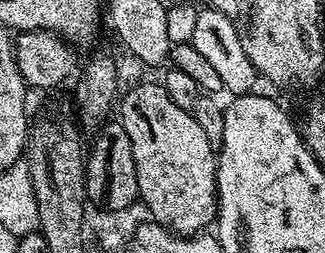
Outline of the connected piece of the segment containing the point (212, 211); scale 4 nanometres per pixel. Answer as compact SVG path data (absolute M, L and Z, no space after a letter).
M160 83L157 84L137 84L125 97L120 97L121 117L119 123L121 129L127 134L127 138L131 138L131 154L135 158L135 174L137 175L137 195L140 203L145 203L145 208L150 212L152 223L160 224L169 232L175 232L179 236L196 236L204 233L205 228L214 223L217 219L217 152L211 146L211 142L207 142L207 134L203 134L199 122L195 122L192 112L187 110L179 110L179 106L175 106L175 102L171 102L171 98L167 98L167 90Z

